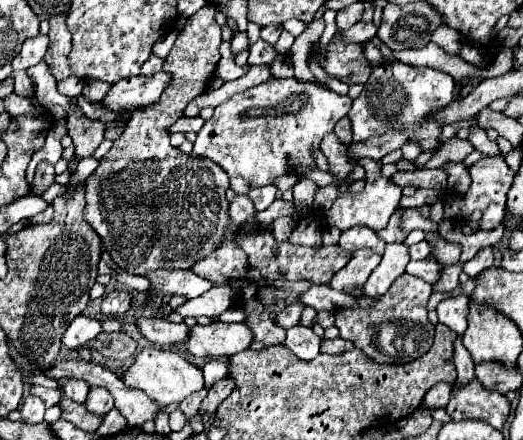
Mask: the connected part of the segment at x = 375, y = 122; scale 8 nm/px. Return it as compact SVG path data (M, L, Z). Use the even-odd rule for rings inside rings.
M384 63L374 67L370 79L364 83L360 97L354 101L348 113L354 141L364 141L368 137L392 131L406 131L410 133L408 141L418 143L422 151L438 151L442 145L442 125L430 119L430 115L454 101L454 89L456 83L450 75L430 67L412 67L406 63Z

